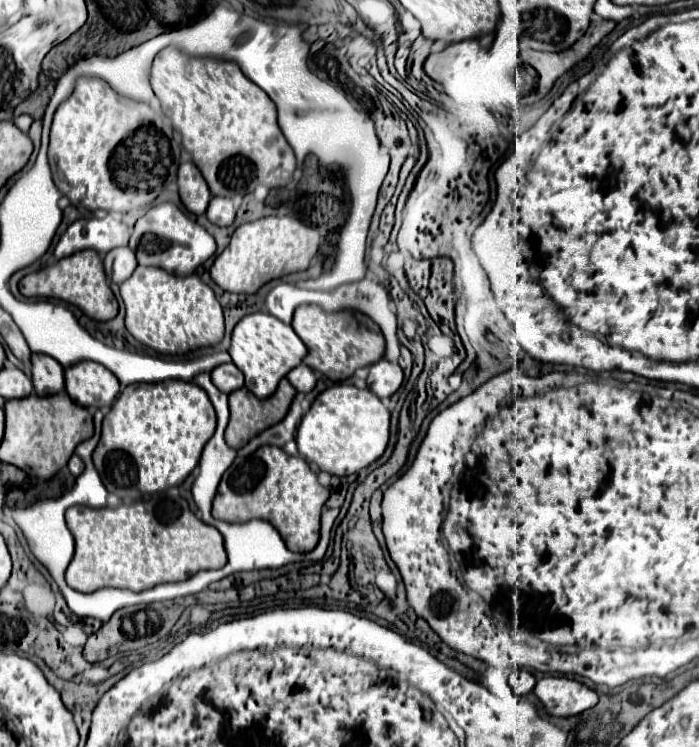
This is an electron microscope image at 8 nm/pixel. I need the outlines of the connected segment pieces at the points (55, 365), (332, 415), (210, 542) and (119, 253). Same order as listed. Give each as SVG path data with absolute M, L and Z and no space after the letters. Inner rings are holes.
M42 353L32 355L32 383L38 395L54 395L64 389L62 365Z
M340 383L328 387L316 397L298 425L296 445L300 457L314 463L320 471L330 475L350 475L368 467L384 453L390 435L388 429L390 411L374 393L368 389L362 391L350 383Z
M154 493L142 501L120 507L70 507L66 523L76 541L76 553L66 569L66 583L80 593L104 587L142 591L160 583L186 581L198 571L226 565L222 535L204 525L182 497Z
M116 247L106 253L104 269L110 281L122 283L126 281L136 269L136 255L130 247Z

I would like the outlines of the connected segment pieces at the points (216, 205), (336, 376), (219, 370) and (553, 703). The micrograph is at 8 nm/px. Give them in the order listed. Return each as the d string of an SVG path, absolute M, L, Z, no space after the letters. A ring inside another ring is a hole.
M212 197L210 199L210 205L208 205L208 211L206 211L208 219L214 223L214 225L220 225L220 227L228 227L232 221L234 221L234 205L228 197Z
M300 305L294 311L292 329L308 347L304 363L332 381L344 381L352 377L358 367L368 367L384 355L384 337L380 335L380 327L372 323L368 315L356 309L330 313L318 305Z
M234 363L218 365L216 369L212 369L210 375L212 375L212 383L220 391L226 391L226 393L232 393L232 391L236 391L236 389L240 389L244 385L244 375Z
M544 677L536 683L534 693L554 717L578 715L598 703L596 691L566 677Z

